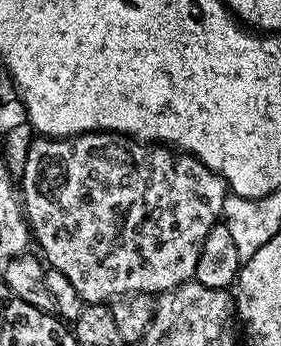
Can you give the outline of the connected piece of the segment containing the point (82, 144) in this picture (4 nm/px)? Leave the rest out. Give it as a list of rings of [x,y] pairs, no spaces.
[[[96,132],[93,134],[76,134],[73,138],[45,138],[42,136],[36,137],[31,144],[31,151],[27,154],[25,160],[25,168],[23,169],[23,176],[21,179],[21,205],[25,211],[25,218],[29,223],[30,233],[37,236],[37,234],[43,234],[43,254],[46,265],[52,270],[63,273],[69,280],[69,284],[73,284],[73,288],[77,288],[77,296],[81,296],[84,303],[90,304],[92,302],[101,302],[104,304],[110,303],[116,298],[124,296],[158,296],[166,292],[166,290],[172,290],[177,288],[181,284],[192,281],[195,276],[195,269],[197,268],[197,256],[201,256],[201,244],[205,244],[205,236],[209,236],[209,228],[213,228],[216,222],[220,221],[223,212],[223,202],[229,197],[229,187],[223,178],[219,174],[213,173],[205,164],[198,162],[196,158],[190,156],[176,156],[170,149],[164,148],[159,144],[140,144],[122,134],[112,134],[110,132]]]

